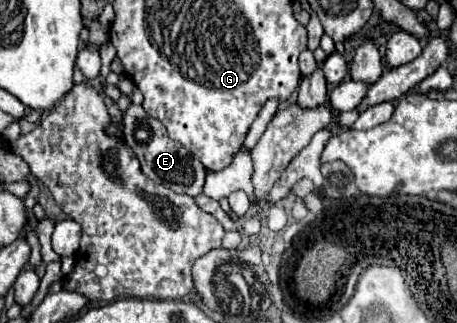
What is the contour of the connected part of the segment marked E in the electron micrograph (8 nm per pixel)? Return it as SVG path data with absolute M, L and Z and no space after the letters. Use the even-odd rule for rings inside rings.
M129 105L129 109L123 115L123 141L133 147L135 155L141 161L141 171L149 175L155 183L161 183L175 193L185 193L185 195L199 195L203 191L205 183L205 167L197 157L193 157L181 143L169 139L165 127L161 121L149 117L143 107L139 105Z

